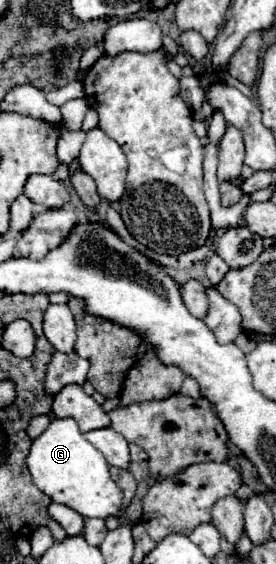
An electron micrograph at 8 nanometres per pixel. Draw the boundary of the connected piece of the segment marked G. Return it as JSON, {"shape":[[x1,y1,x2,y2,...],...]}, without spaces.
{"shape":[[54,418,48,428,32,440,26,458,34,484,52,498,52,502,66,504,80,512,84,518,108,518,122,516,122,492,110,478,108,462,104,456,84,438,72,418]]}

